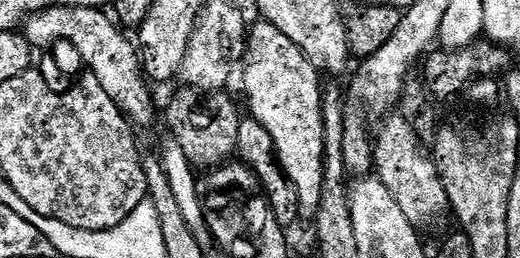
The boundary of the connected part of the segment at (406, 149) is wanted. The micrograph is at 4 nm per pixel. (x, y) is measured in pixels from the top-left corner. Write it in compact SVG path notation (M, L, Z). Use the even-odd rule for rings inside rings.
M399 115L385 116L380 130L375 130L372 159L375 176L394 195L394 203L402 210L402 215L410 219L417 227L432 225L439 217L448 217L450 206L446 187L442 187L436 175L436 162L432 160L429 150L422 144L406 119ZM393 116L393 117L392 117Z

